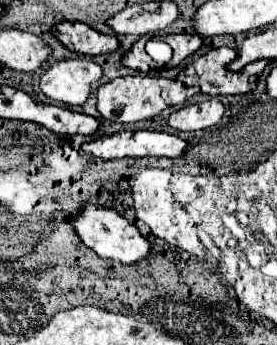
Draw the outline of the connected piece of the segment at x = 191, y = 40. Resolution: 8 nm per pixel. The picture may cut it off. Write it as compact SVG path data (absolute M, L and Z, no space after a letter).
M165 35L165 37L157 37L159 41L169 43L169 47L173 49L173 57L169 63L165 63L163 67L177 67L183 59L187 59L191 53L195 53L201 47L201 37L199 35Z

